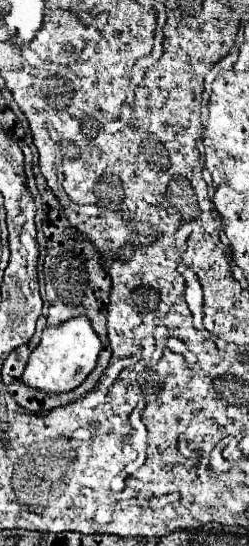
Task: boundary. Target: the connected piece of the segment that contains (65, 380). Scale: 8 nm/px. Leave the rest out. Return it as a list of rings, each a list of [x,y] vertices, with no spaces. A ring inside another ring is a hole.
[[[76,316],[58,326],[48,326],[42,332],[40,344],[32,350],[22,380],[42,392],[68,392],[82,384],[82,380],[94,370],[102,342],[86,316]]]

